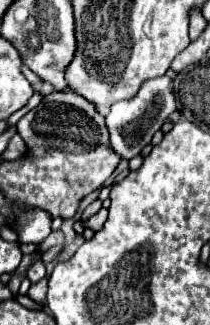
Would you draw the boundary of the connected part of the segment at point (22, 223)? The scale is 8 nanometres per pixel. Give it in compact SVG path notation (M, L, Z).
M17 210L17 234L21 242L41 244L51 234L51 218L43 210Z

